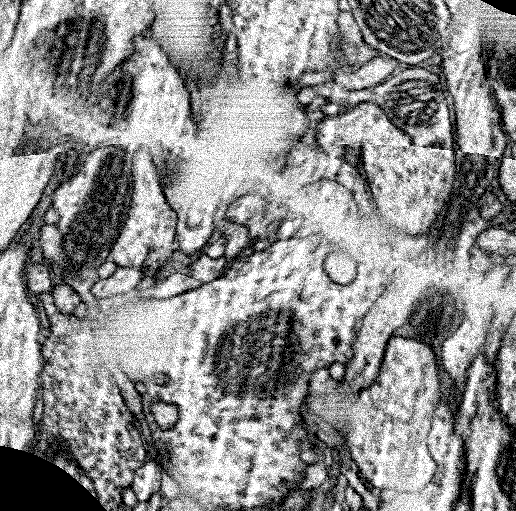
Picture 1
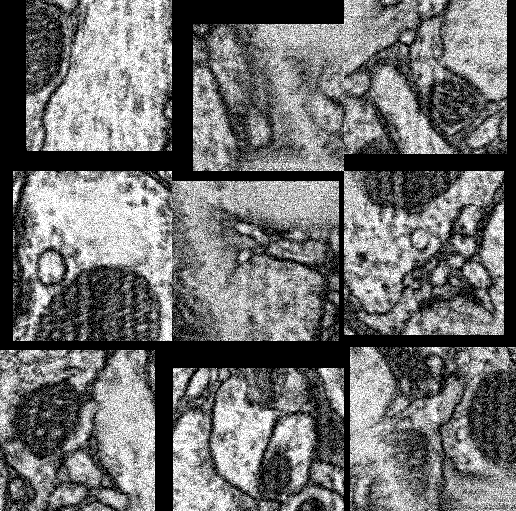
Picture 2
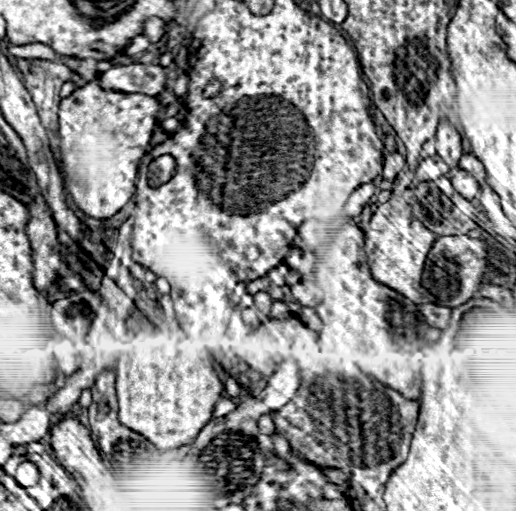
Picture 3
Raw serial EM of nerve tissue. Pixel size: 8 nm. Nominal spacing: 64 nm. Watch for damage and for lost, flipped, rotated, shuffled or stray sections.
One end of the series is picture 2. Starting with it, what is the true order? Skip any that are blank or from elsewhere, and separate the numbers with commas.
2, 3, 1

